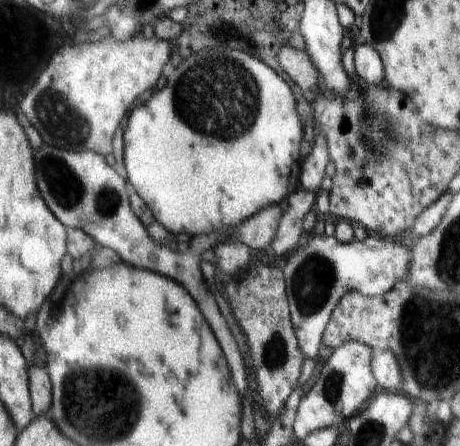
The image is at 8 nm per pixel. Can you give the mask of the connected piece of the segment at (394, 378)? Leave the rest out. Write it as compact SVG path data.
M373 349L373 362L371 362L373 376L377 380L377 391L388 391L399 394L401 390L401 366L397 356L391 350Z

